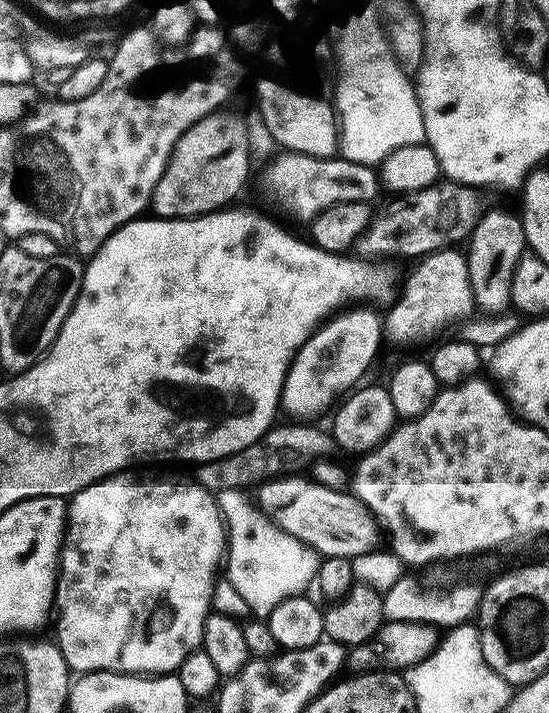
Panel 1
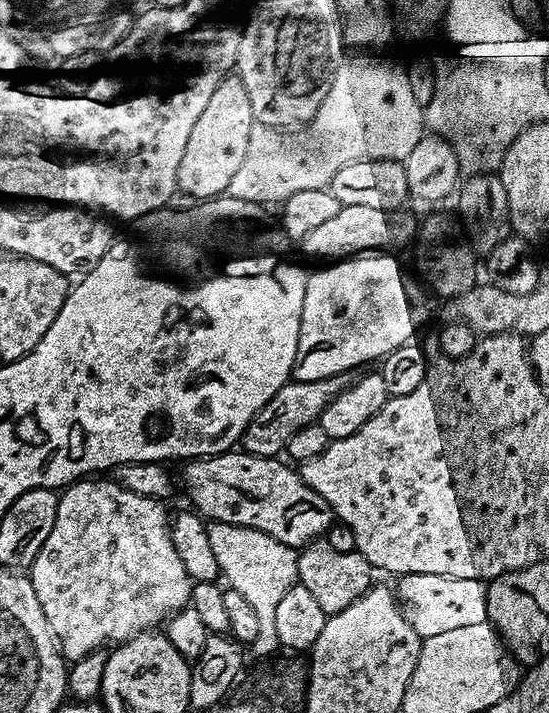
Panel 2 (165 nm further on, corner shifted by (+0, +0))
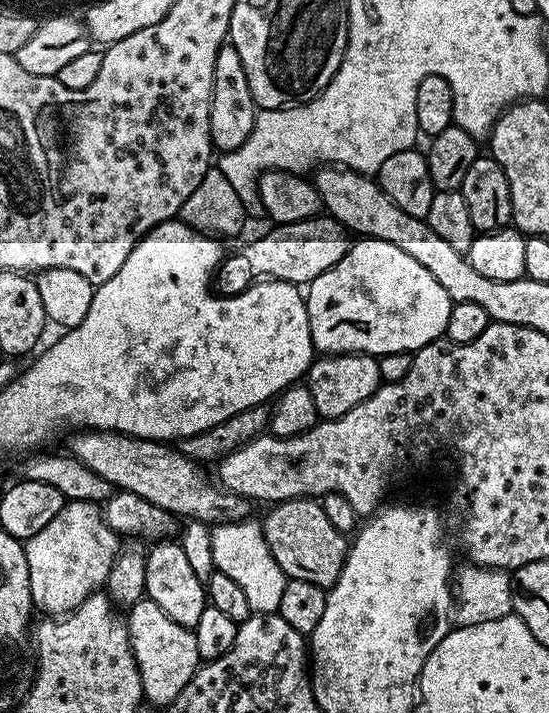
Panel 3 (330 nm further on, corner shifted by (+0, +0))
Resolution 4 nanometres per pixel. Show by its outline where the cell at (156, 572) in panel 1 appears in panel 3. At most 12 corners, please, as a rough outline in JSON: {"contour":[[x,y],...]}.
{"contour":[[91,500],[24,544],[33,605],[67,614],[122,547]]}

